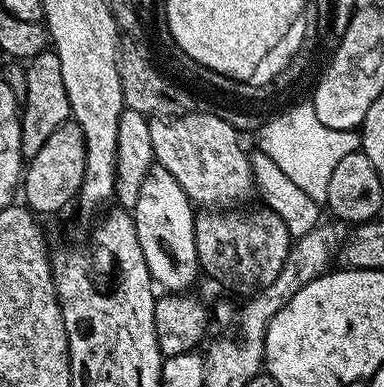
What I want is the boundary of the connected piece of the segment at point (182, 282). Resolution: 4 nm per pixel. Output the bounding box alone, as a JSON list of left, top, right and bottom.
[133,163,201,294]

